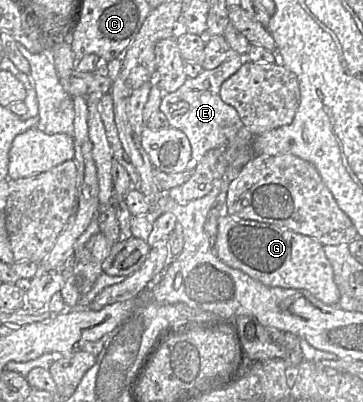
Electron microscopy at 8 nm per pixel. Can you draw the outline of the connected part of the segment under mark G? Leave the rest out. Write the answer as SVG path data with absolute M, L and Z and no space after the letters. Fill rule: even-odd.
M229 214L219 216L218 232L214 239L215 253L226 265L241 270L264 285L303 289L323 303L337 306L340 292L323 246L316 239L287 227L241 219Z

